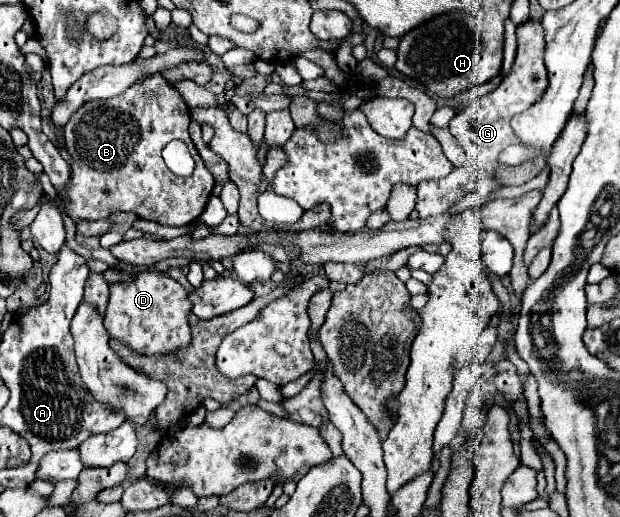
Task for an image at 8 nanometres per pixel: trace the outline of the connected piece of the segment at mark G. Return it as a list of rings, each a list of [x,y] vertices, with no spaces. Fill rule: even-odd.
[[[526,21],[518,25],[516,37],[518,37],[518,51],[516,51],[516,61],[512,65],[510,75],[502,79],[498,89],[482,95],[464,113],[462,111],[456,113],[456,117],[450,121],[450,133],[462,145],[466,153],[466,163],[460,167],[454,167],[452,173],[446,175],[444,179],[432,179],[432,181],[418,183],[416,211],[420,213],[422,219],[448,213],[470,191],[476,191],[482,199],[492,199],[494,193],[502,187],[500,181],[496,179],[496,171],[504,167],[498,161],[498,157],[508,145],[514,145],[520,141],[510,121],[514,115],[530,109],[530,105],[540,101],[548,89],[548,69],[544,65],[546,41],[544,41],[544,29],[540,21]]]

